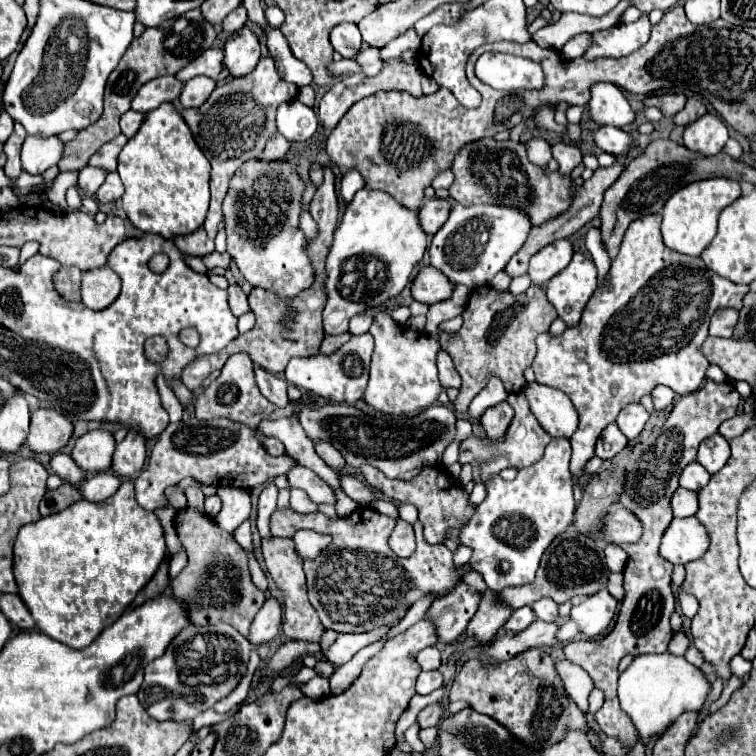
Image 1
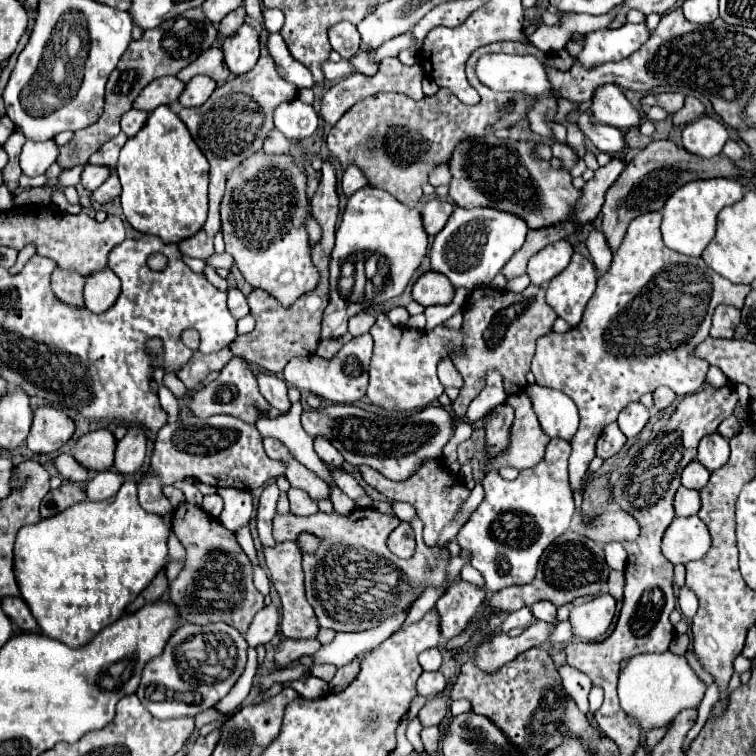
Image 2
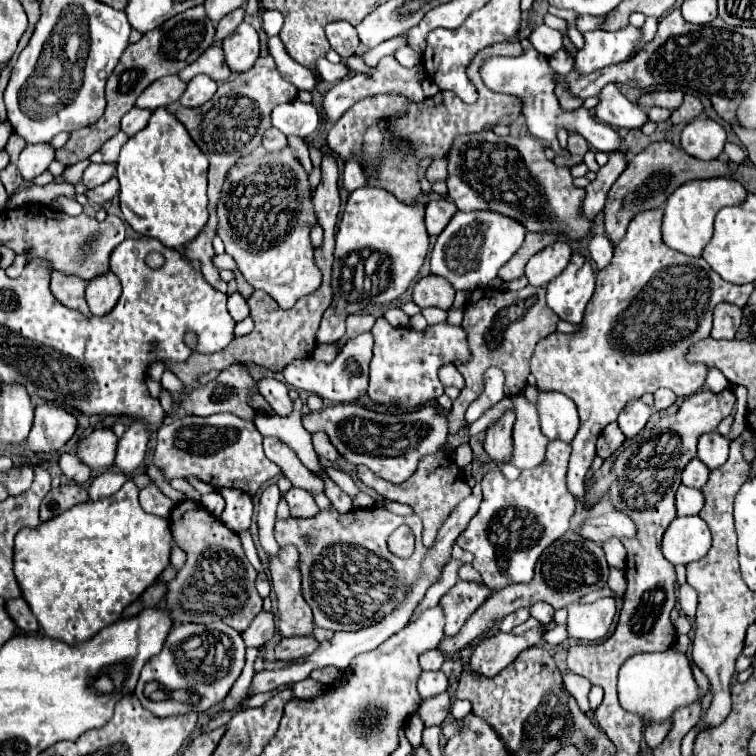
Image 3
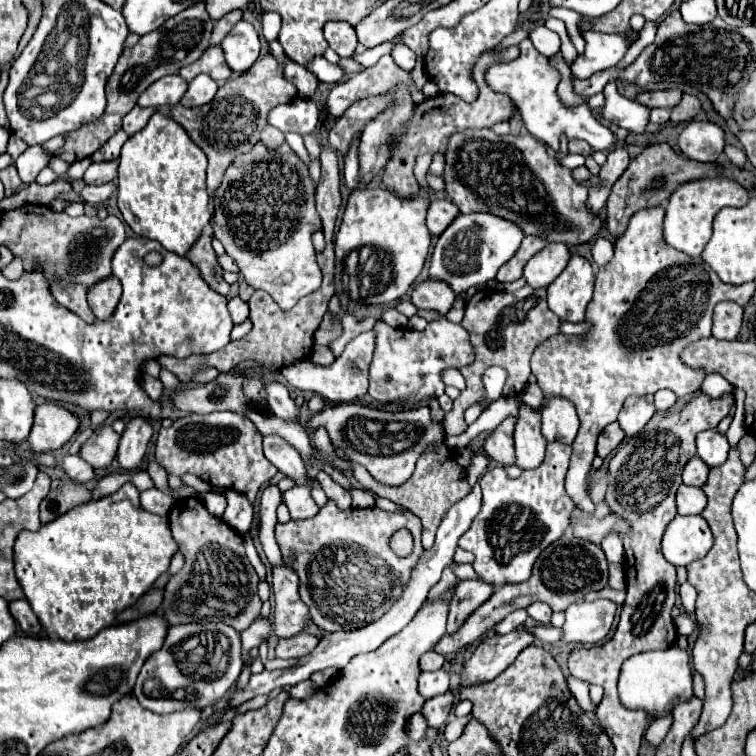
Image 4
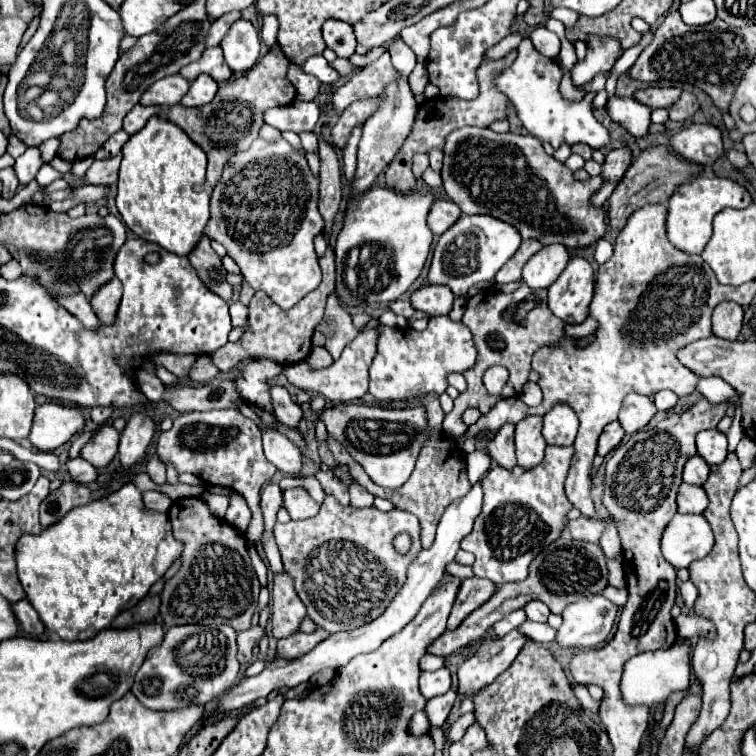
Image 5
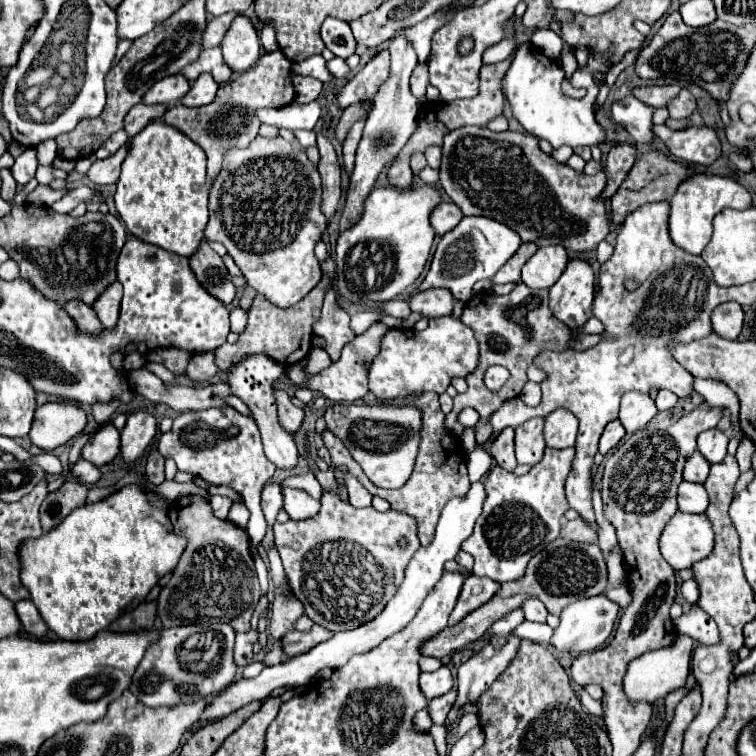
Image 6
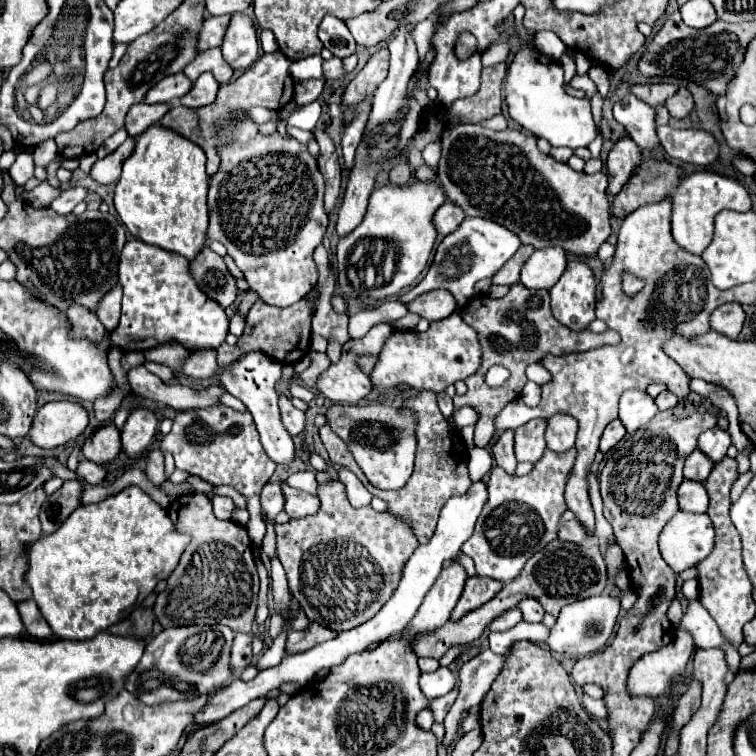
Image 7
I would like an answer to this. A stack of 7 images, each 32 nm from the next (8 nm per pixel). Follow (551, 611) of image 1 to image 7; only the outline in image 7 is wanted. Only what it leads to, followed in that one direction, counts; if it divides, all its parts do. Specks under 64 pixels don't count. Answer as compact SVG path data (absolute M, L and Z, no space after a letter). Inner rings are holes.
M534 598L522 600L518 608L522 610L522 616L524 616L526 622L542 622L542 618L544 618L544 614L546 614L544 608L540 608L540 604L538 604Z

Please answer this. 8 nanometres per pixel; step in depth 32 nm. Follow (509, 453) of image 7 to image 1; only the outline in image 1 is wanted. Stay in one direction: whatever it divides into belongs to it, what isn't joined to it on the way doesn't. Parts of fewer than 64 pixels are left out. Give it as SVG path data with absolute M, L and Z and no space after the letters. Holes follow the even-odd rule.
M500 402L494 408L488 408L484 412L484 416L480 418L480 424L486 430L490 440L498 440L500 436L504 436L508 424L512 422L512 416L514 416L512 406L508 402Z

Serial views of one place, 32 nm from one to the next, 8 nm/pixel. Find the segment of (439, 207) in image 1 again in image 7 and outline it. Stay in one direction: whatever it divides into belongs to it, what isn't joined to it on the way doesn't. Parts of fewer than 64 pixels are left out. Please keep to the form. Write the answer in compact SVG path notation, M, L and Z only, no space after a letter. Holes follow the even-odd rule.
M444 202L440 206L440 210L436 210L436 214L434 214L434 228L440 236L446 236L446 234L454 232L464 218L466 218L466 214L456 204Z

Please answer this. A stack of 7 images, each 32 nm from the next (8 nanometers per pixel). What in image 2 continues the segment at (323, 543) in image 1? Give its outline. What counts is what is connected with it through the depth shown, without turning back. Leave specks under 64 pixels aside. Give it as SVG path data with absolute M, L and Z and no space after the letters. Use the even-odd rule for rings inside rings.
M300 534L296 542L298 542L300 552L316 552L316 548L320 546L320 540L312 534Z

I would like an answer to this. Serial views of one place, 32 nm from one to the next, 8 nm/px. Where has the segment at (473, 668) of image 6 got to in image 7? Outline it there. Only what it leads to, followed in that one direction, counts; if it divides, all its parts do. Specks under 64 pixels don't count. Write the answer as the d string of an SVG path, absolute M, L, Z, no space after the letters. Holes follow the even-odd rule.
M510 646L504 654L494 654L490 648L486 648L478 656L470 658L466 664L462 664L460 686L458 686L460 694L444 720L444 726L446 726L444 744L446 746L450 746L450 742L456 738L456 730L458 730L458 724L460 724L460 718L464 716L464 712L472 706L478 706L480 700L484 698L484 694L490 690L492 682L502 672L508 656L512 654L512 648L514 646Z

